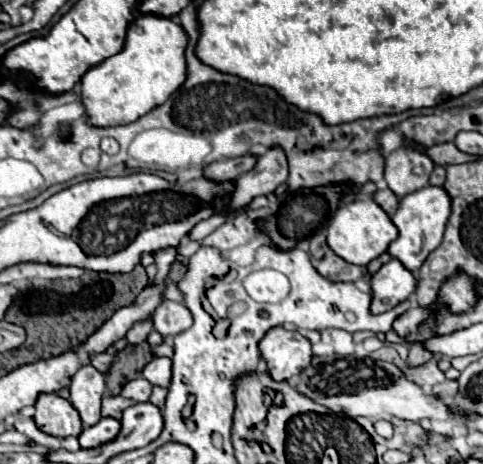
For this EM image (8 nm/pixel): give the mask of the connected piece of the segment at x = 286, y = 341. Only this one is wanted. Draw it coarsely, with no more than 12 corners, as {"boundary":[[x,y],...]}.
{"boundary":[[271,328],[259,342],[269,376],[297,376],[311,362],[311,342]]}

